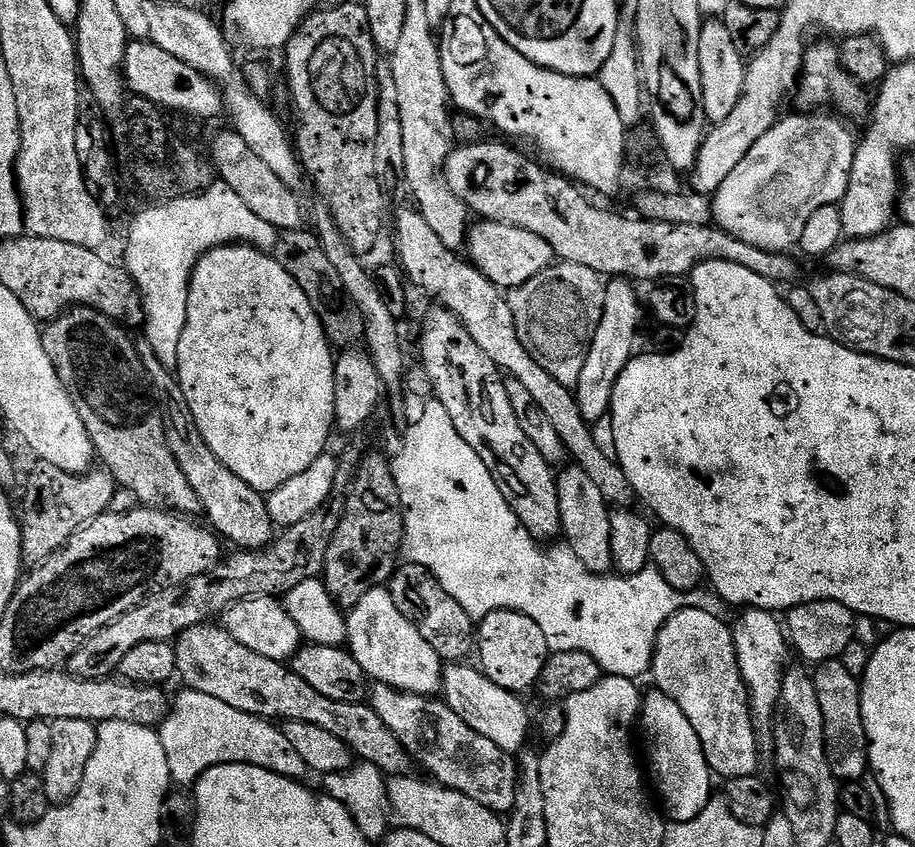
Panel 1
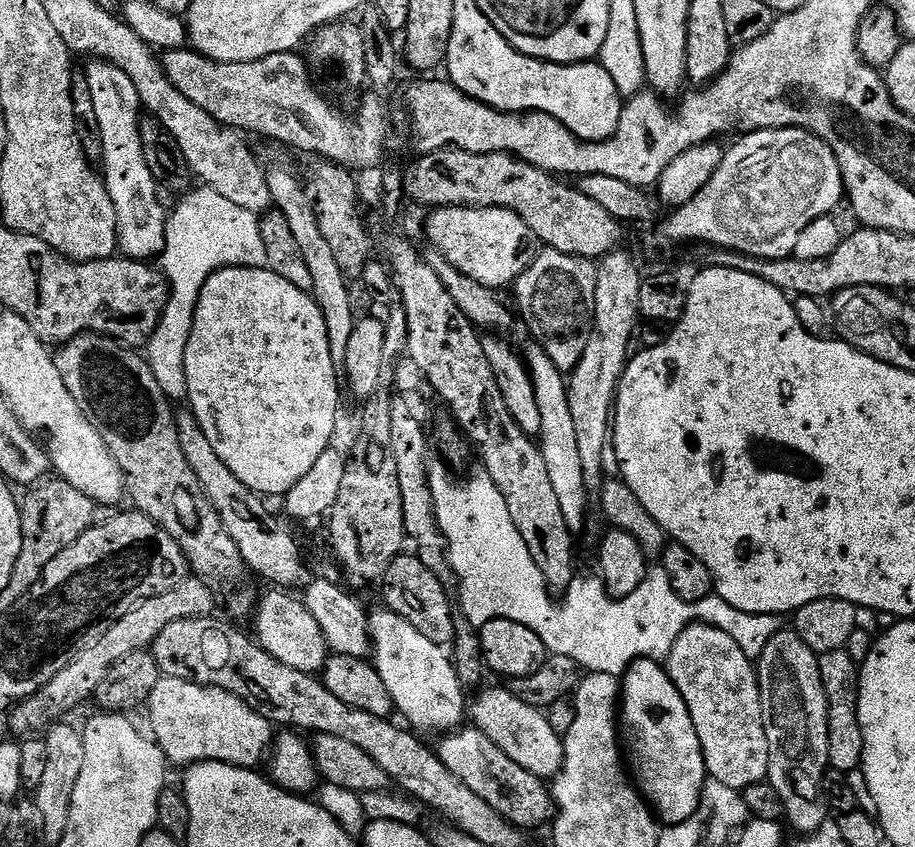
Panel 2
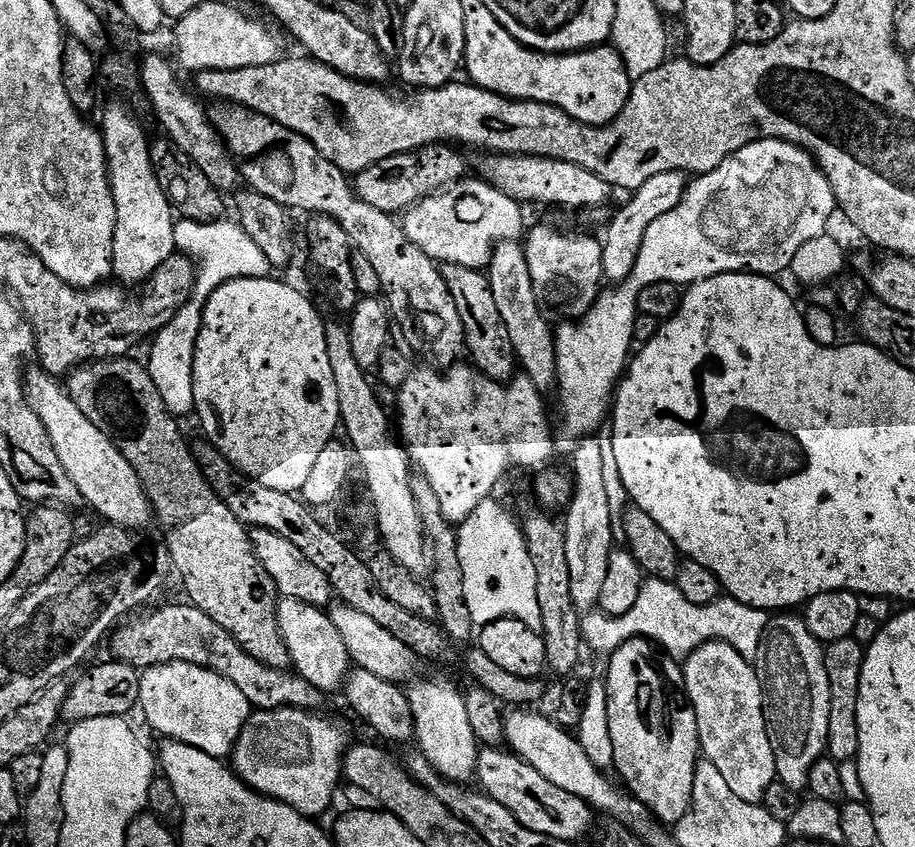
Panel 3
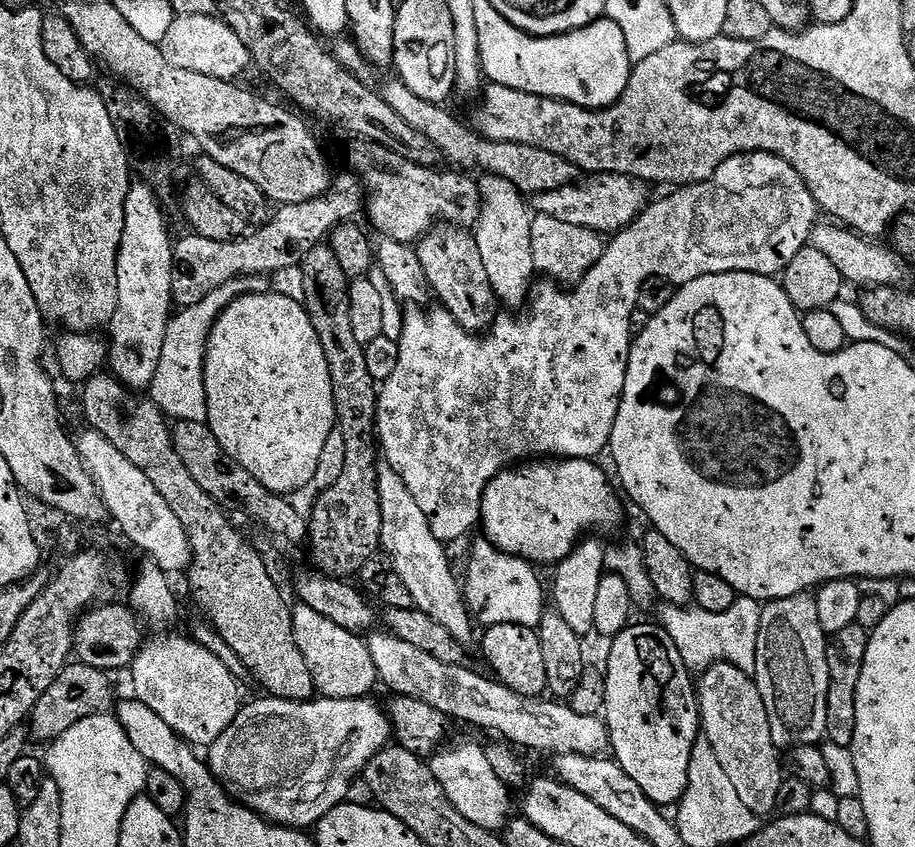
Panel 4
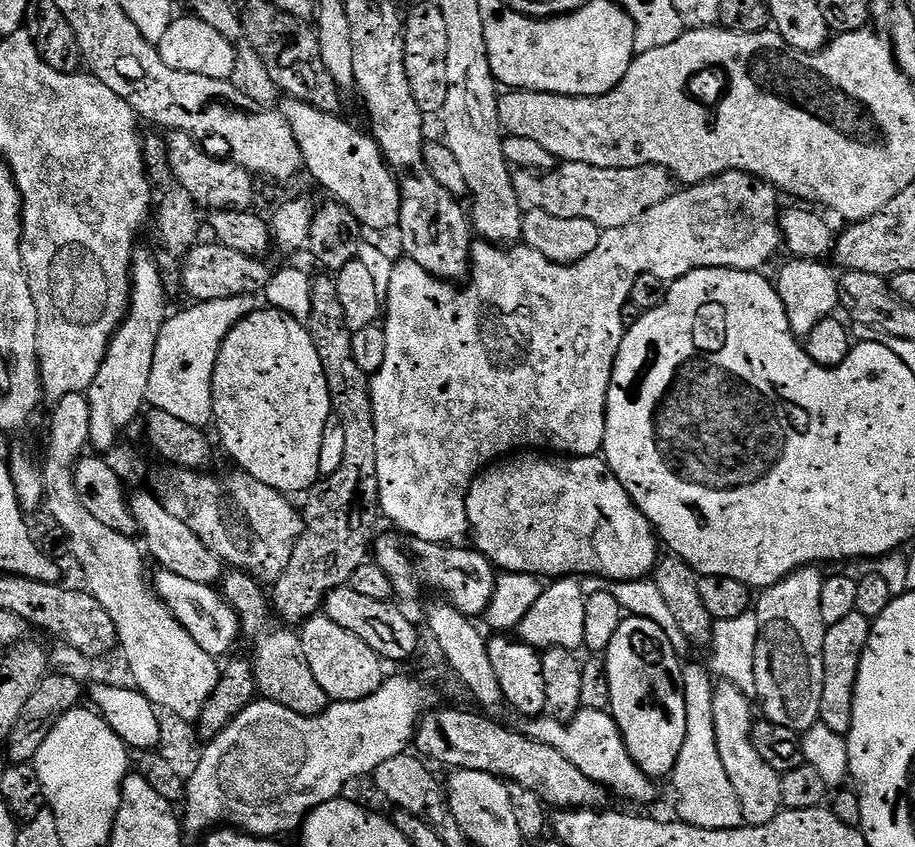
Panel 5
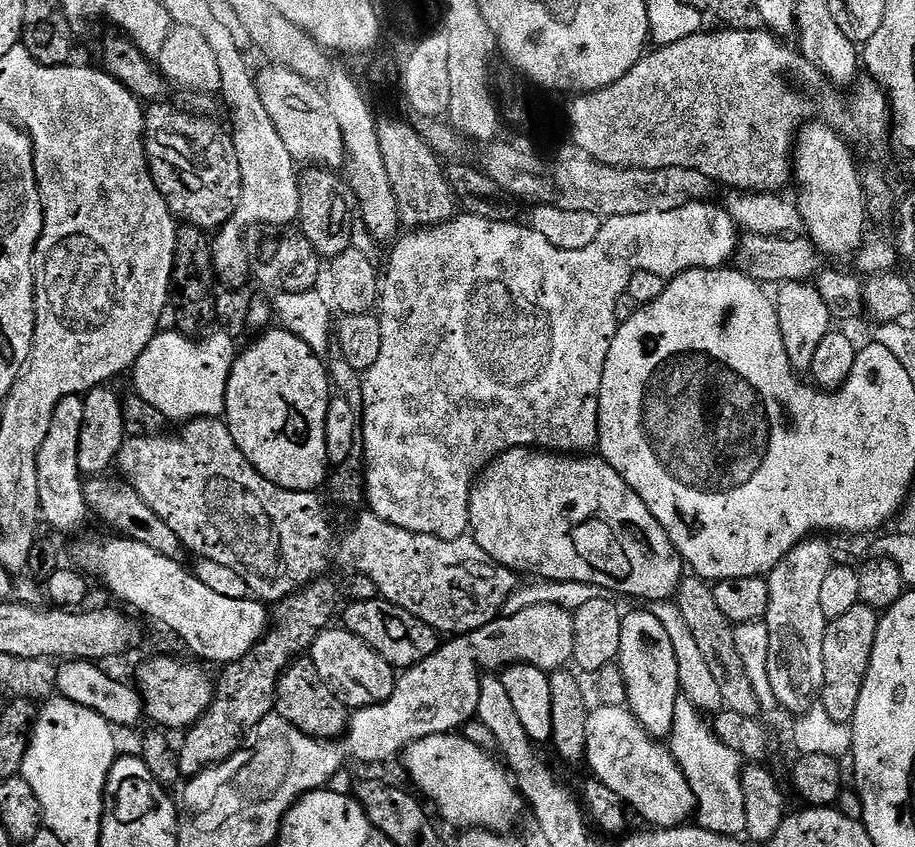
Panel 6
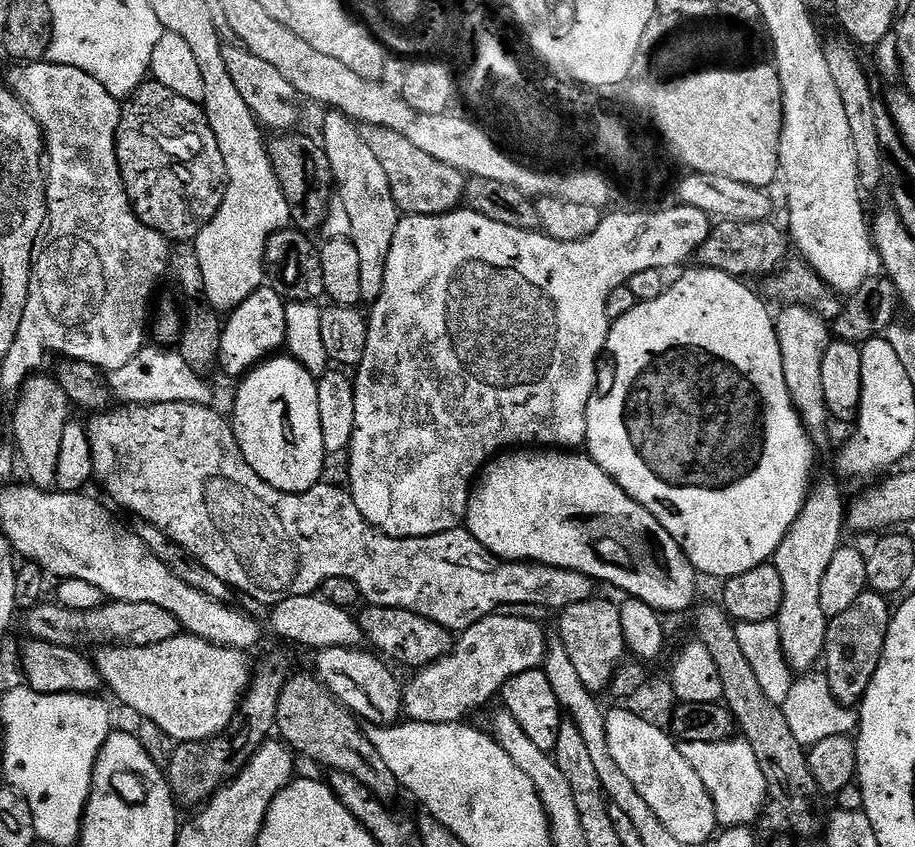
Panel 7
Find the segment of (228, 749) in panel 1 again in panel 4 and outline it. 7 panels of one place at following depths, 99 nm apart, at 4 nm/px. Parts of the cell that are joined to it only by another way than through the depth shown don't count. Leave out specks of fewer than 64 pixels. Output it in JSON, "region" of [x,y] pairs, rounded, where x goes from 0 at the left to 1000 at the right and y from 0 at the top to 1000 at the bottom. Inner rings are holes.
{"region":[[[170,751],[154,764],[142,785],[148,825],[154,826],[186,862],[215,884],[226,884],[262,842],[263,804],[234,772],[201,751]]]}

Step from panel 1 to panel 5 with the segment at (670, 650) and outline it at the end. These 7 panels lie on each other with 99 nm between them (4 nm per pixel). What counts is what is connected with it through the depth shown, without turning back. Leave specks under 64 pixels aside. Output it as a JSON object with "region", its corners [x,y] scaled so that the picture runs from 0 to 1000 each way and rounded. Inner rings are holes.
{"region":[[[795,805],[786,806],[779,813],[778,855],[781,858],[785,888],[807,942],[813,973],[826,976],[844,969],[856,955],[856,949],[854,915],[833,895],[823,878],[822,858],[826,851],[826,843],[823,843],[821,831],[823,830],[817,822]]]}

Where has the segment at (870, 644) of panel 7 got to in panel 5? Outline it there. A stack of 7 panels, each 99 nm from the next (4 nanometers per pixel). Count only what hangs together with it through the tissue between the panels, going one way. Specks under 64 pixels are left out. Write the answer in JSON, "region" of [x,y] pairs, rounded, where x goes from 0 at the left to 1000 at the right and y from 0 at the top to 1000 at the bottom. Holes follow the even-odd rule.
{"region":[[[930,723],[920,730],[920,734],[904,738],[901,749],[901,809],[898,810],[898,834],[896,854],[902,855],[918,869],[926,870],[933,852],[933,815],[938,805],[938,791],[942,772],[949,762],[953,747],[953,733],[941,723]]]}

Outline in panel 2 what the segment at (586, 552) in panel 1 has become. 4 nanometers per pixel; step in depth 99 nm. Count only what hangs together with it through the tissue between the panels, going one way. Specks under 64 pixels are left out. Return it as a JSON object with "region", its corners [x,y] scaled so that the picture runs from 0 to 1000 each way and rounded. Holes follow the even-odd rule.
{"region":[[[577,404],[570,424],[577,433],[581,446],[584,465],[588,472],[588,485],[592,489],[592,508],[588,516],[592,545],[597,545],[597,555],[601,558],[601,570],[605,573],[605,583],[619,612],[619,621],[627,630],[634,630],[638,623],[638,608],[643,604],[644,577],[638,574],[636,543],[632,537],[632,517],[627,509],[627,494],[623,494],[623,475],[621,473],[621,455],[617,440],[611,439],[601,427],[601,423],[585,404]]]}

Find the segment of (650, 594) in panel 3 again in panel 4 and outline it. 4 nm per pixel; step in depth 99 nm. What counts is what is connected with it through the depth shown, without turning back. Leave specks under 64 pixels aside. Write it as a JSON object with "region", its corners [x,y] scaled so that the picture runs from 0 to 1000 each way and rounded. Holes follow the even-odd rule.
{"region":[[[809,704],[802,715],[788,723],[773,723],[760,715],[730,715],[725,719],[727,723],[720,736],[753,791],[770,791],[779,784],[798,783],[807,791],[822,796],[826,791],[832,717],[832,710],[817,704]]]}

